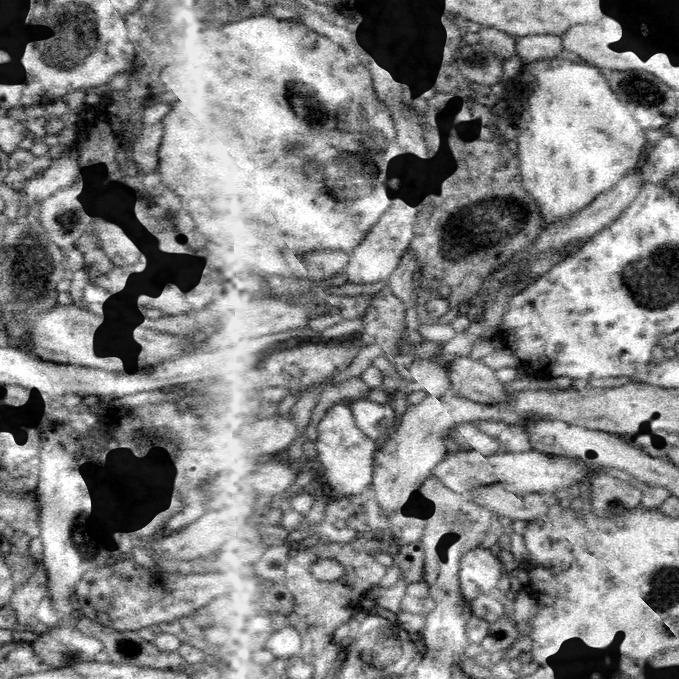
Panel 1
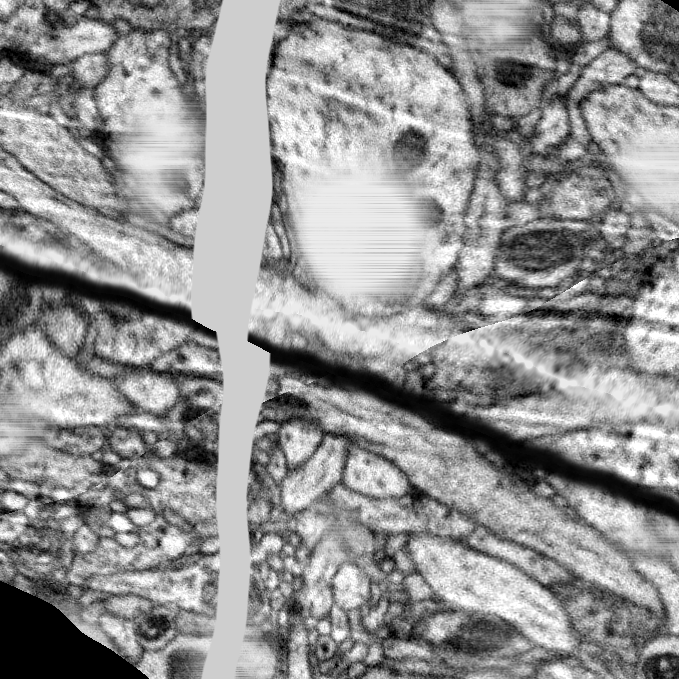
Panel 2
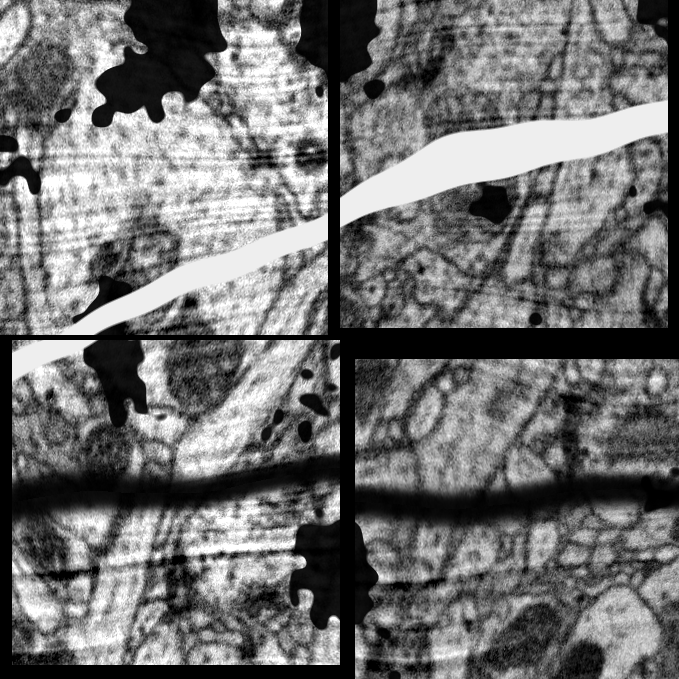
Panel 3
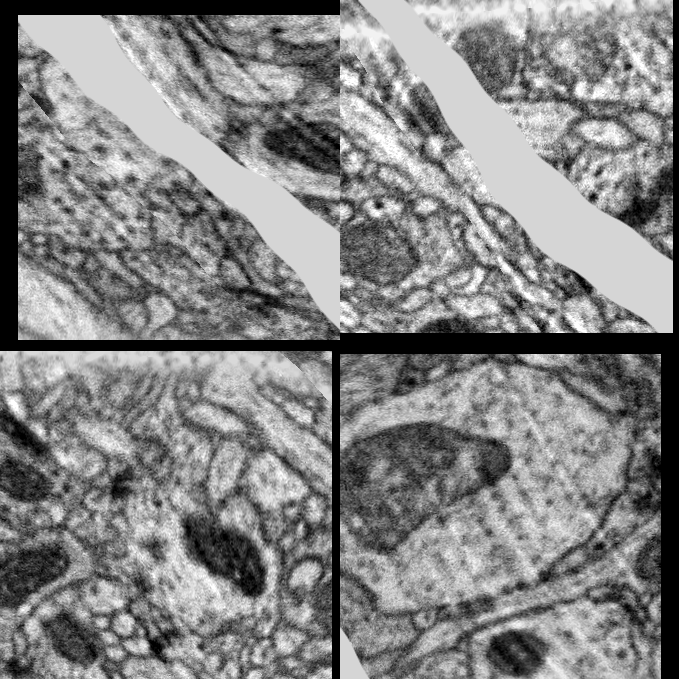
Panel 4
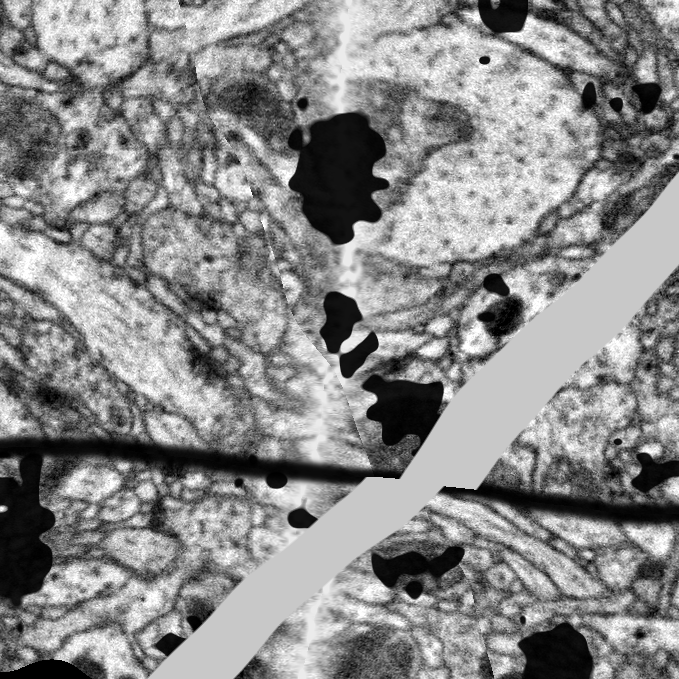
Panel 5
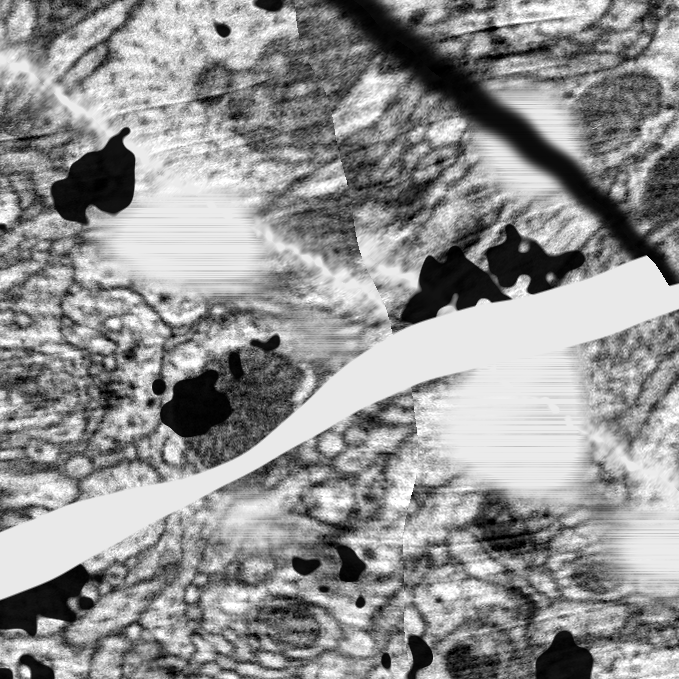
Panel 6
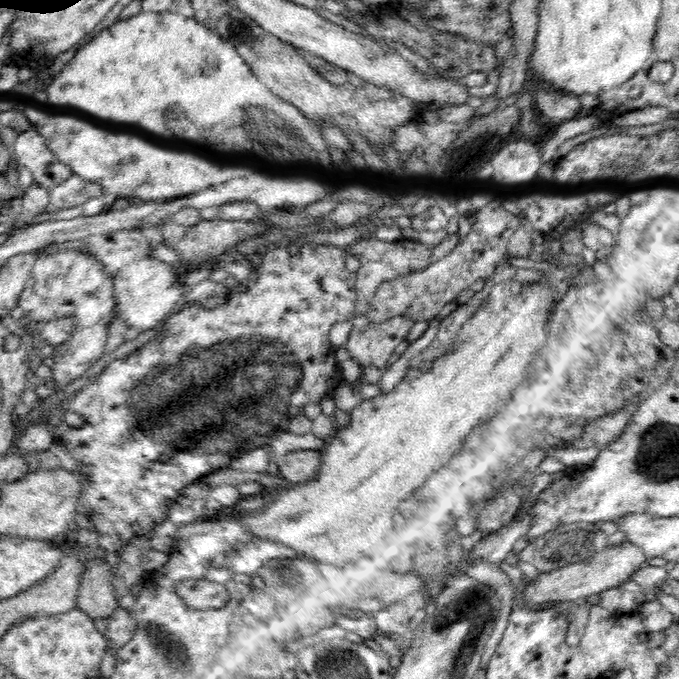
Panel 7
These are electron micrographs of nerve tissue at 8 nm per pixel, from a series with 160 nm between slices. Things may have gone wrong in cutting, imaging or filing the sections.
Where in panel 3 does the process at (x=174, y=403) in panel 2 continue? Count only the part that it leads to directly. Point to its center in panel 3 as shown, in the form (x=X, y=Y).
(x=525, y=238)

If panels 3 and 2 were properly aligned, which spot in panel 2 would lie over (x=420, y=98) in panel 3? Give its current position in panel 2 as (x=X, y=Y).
(x=77, y=242)

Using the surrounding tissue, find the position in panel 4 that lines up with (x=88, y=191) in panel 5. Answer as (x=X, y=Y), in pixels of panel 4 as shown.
(x=109, y=230)

